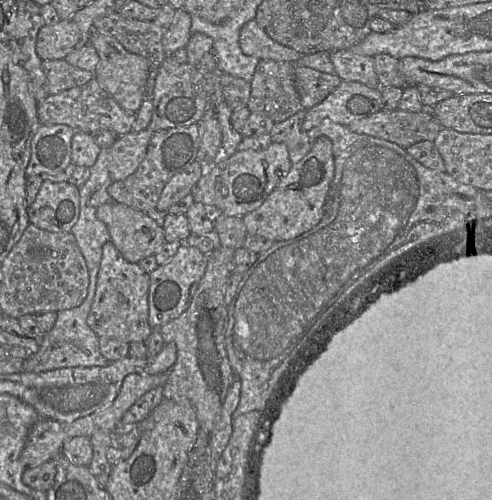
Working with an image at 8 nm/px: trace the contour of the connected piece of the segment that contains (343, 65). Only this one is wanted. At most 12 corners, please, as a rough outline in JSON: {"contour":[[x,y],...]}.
{"contour":[[330,52],[335,74],[379,88],[371,56]]}

